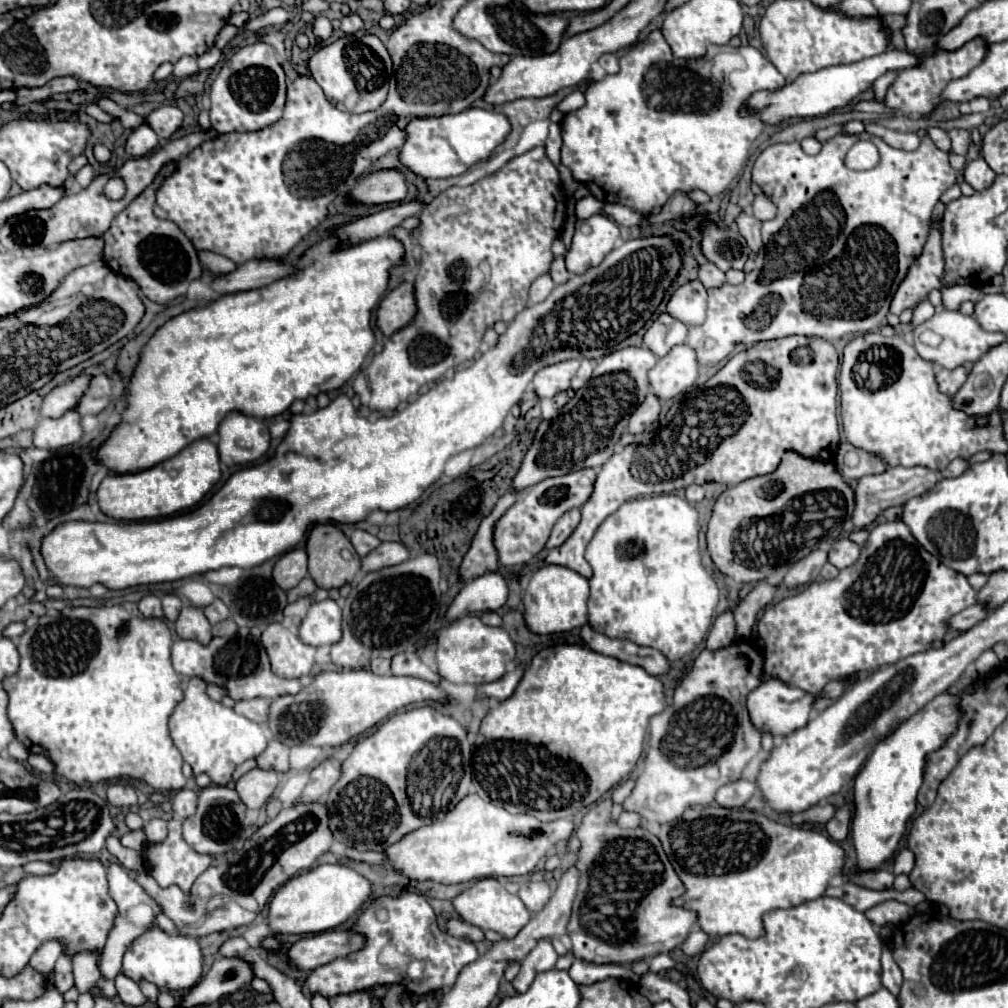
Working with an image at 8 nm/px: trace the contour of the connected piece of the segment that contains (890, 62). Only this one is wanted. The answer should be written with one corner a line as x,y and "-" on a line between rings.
889,46
887,52
879,54
879,56
871,56
865,58
861,62
853,62
853,64
845,64
845,66
829,66
823,70
817,70
813,74
801,74
793,84
783,86
781,90
775,92
755,92
749,98
749,106
755,108
761,114
761,120
765,124
779,124
783,120
789,118
813,118
813,116
825,116
827,112
831,112
833,108
841,108
847,106
853,98
857,98
863,90
869,90
871,84
885,74
887,70
903,70
903,68
911,68
915,66
919,60
907,52
907,50
895,50
893,46

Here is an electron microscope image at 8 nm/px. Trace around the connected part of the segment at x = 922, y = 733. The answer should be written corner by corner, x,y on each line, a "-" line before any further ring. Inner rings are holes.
939,694
925,704
915,716
899,724
891,736
885,736
867,758
863,770
855,778
855,816
851,838
857,852
857,866
863,872
879,870
897,850
899,840
907,830
907,820
917,808
917,790
923,782
925,754
941,748
957,730
959,696

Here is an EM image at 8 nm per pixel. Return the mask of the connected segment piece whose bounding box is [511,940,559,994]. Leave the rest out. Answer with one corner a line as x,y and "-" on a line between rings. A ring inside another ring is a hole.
539,940
537,946
527,954
527,958
521,962
521,970
519,974
515,976
515,980
511,982
513,988
523,994
527,992
527,988
531,986
531,982
535,980
535,976
539,972
545,972
545,970
551,970
557,962
557,952
553,950
551,942
549,940

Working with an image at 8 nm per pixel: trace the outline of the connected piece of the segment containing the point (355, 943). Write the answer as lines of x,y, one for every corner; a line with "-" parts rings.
353,928
329,930
293,944
289,948
289,958
293,966
297,966
299,970
311,972
341,956
361,950
363,946
365,946
365,936
355,932

